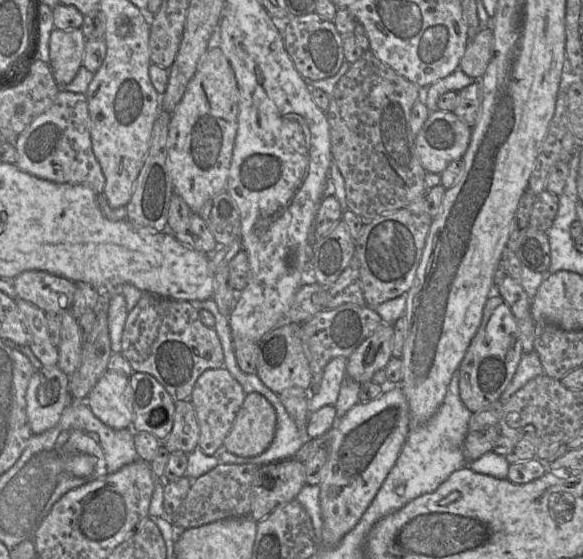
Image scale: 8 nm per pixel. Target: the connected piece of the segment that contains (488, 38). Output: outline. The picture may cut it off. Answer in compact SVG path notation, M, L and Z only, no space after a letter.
M491 27L482 28L467 44L459 69L469 77L480 80L491 59L493 38Z

